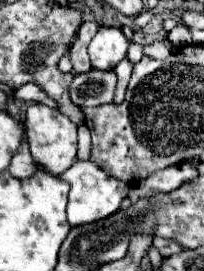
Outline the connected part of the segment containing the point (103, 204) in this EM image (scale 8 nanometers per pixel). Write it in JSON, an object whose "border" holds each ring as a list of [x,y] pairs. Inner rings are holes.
{"border":[[[77,160],[67,172],[59,174],[59,180],[71,184],[71,192],[69,192],[69,206],[67,206],[67,220],[71,226],[81,226],[81,224],[89,224],[89,222],[97,222],[113,212],[119,210],[121,200],[127,196],[129,192],[129,184],[109,176],[103,168],[99,168],[97,164],[93,164],[91,160]]]}

